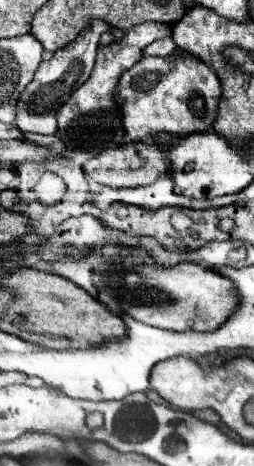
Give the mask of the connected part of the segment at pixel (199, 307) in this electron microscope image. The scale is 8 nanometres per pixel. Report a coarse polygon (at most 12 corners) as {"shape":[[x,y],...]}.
{"shape":[[193,262],[133,264],[109,292],[131,318],[209,332],[233,284]]}

